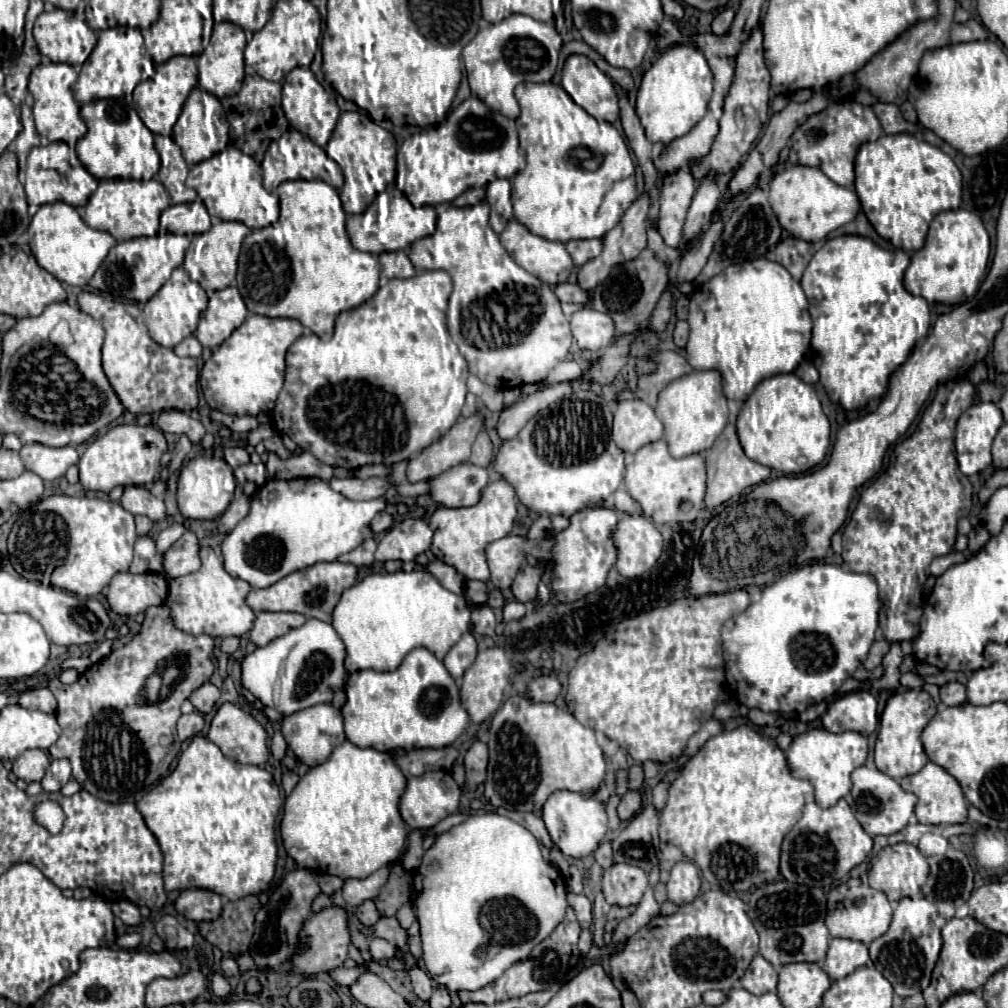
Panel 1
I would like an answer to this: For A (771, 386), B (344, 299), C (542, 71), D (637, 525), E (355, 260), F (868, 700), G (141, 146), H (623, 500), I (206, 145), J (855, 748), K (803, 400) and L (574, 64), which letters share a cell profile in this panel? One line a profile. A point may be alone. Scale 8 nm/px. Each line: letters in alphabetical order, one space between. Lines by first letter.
A K
B E
C
D
F
G
H
I
J
L

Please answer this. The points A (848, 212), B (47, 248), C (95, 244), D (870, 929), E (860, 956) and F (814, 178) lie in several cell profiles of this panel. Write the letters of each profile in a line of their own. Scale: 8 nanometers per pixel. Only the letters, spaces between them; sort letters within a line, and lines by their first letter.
A F
B C
D
E

